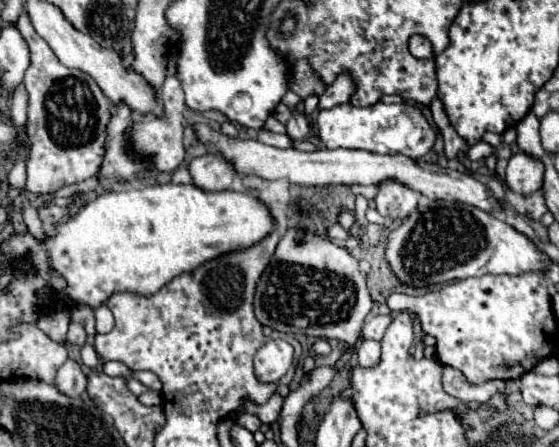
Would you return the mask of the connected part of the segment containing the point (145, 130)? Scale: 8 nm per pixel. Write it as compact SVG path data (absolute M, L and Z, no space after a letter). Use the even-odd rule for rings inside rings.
M175 76L165 80L159 100L161 100L161 110L155 112L153 116L145 116L141 120L135 120L135 126L131 128L129 136L131 136L133 150L139 152L141 156L151 156L153 168L157 172L173 172L185 160L183 132L185 132L185 110L187 110L183 88Z

